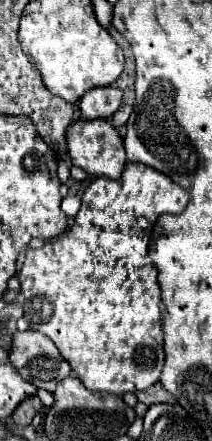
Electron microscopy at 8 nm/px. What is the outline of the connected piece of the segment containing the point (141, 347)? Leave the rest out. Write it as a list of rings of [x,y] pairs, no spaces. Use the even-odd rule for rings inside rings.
[[[126,163],[120,179],[98,177],[90,183],[76,221],[58,241],[26,251],[18,275],[22,285],[20,293],[24,297],[24,317],[30,329],[54,341],[72,371],[78,373],[78,379],[90,391],[124,395],[128,391],[148,389],[160,379],[164,367],[160,285],[158,271],[148,257],[148,241],[158,215],[182,213],[186,203],[188,193],[164,173],[142,163]]]

